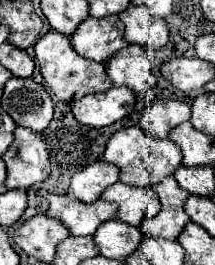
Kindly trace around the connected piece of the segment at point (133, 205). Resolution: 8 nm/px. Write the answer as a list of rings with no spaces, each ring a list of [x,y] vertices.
[[[115,183],[109,189],[103,191],[101,199],[115,203],[119,207],[117,211],[117,219],[139,227],[143,223],[145,217],[145,209],[149,205],[151,199],[155,199],[157,193],[153,189],[145,189],[145,187],[129,187],[123,183]]]

